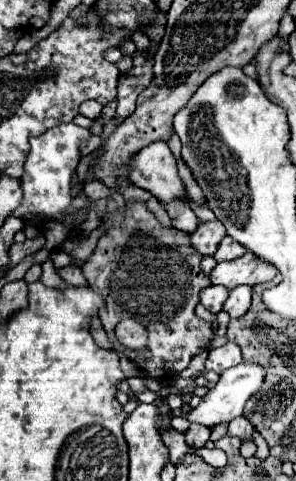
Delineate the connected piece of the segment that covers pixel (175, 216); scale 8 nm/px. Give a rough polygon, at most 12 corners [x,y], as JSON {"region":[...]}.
{"region":[[164,141],[130,159],[130,181],[164,203],[172,227],[192,233],[176,159]]}

